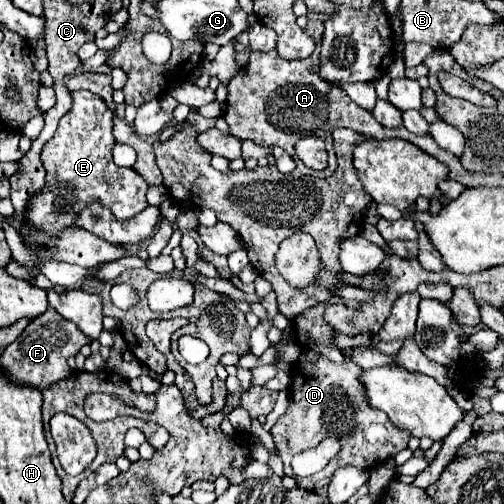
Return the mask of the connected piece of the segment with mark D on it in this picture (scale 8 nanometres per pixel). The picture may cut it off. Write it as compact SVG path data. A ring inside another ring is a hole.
M320 358L318 362L306 362L302 366L296 366L292 384L292 402L270 432L284 462L286 476L296 478L298 486L306 490L324 488L330 484L336 468L352 464L356 468L372 470L378 464L384 464L384 460L394 458L394 454L408 446L410 432L396 428L388 420L388 416L384 416L384 412L380 412L378 408L368 408L368 400L364 400L364 384L360 384L360 372L362 368L358 368L358 364L354 364L352 360L334 364L326 358ZM330 436L342 442L342 450L314 476L308 478L294 476L290 466L292 456L316 448L324 438Z

